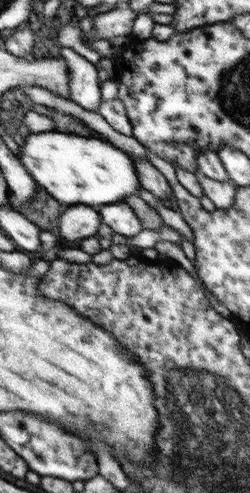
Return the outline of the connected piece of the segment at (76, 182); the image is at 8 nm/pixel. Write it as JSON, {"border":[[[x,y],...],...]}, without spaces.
{"border":[[[49,131],[29,133],[23,139],[17,157],[20,164],[26,169],[30,178],[62,207],[74,204],[105,205],[125,200],[126,195],[138,195],[140,182],[138,182],[137,171],[134,170],[134,162],[122,150],[100,137],[84,138],[84,136],[64,134],[60,131]]]}

